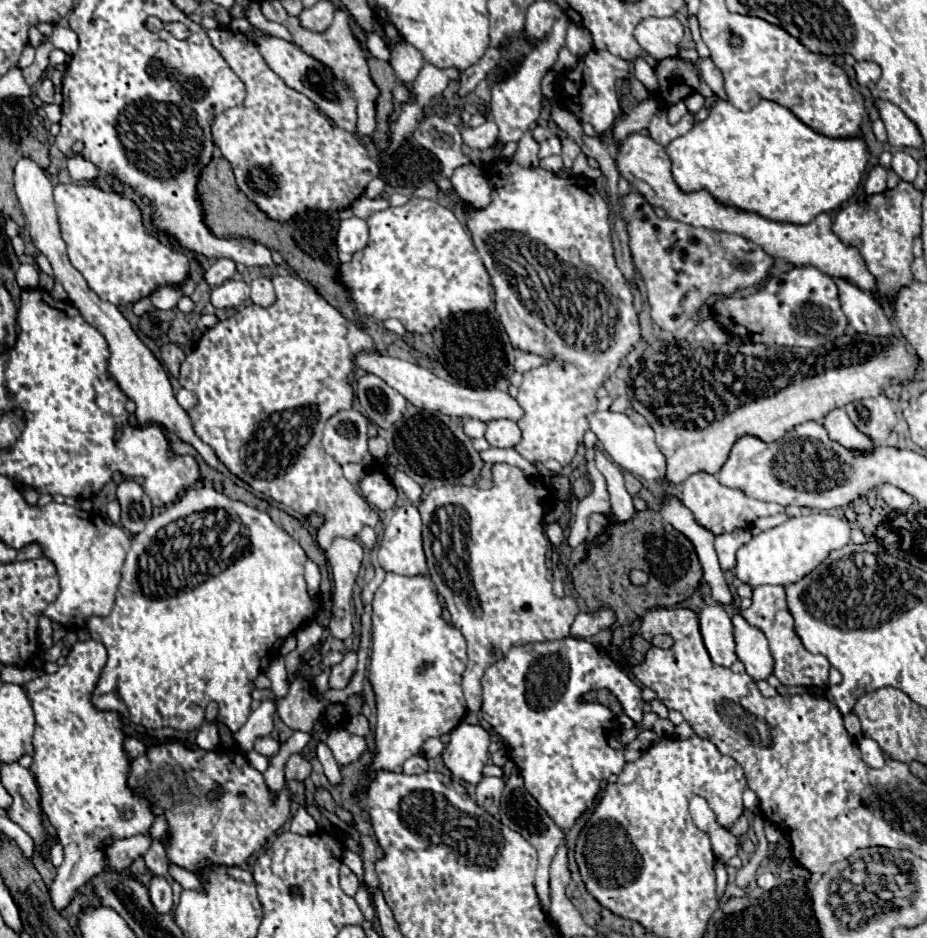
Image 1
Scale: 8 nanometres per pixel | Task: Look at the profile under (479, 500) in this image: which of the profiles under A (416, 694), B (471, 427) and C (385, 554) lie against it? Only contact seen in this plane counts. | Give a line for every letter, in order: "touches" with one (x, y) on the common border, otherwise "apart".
A: touches (466, 663)
B: apart
C: touches (422, 539)

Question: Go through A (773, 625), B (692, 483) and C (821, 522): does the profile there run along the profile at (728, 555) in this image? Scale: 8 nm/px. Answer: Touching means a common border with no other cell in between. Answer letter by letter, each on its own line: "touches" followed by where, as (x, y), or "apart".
A: apart
B: touches (731, 531)
C: touches (735, 554)

